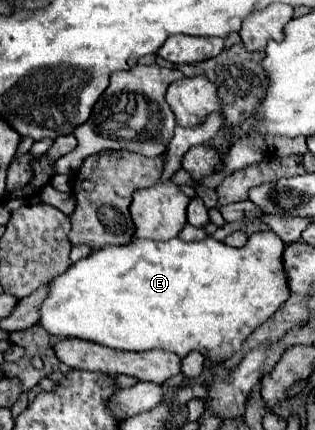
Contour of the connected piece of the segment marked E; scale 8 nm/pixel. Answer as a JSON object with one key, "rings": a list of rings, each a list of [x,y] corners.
{"rings":[[[258,231],[252,233],[248,237],[248,243],[240,249],[230,247],[222,241],[216,241],[212,237],[206,237],[202,241],[196,243],[184,243],[178,237],[170,239],[170,241],[150,241],[150,239],[138,239],[132,241],[128,245],[108,245],[102,247],[98,251],[92,251],[88,257],[80,259],[78,263],[72,263],[66,273],[54,277],[50,281],[50,297],[42,303],[40,307],[40,325],[56,337],[64,338],[79,338],[86,339],[86,341],[94,341],[98,345],[104,347],[112,347],[112,349],[122,349],[122,351],[146,351],[146,349],[164,349],[164,351],[172,351],[178,357],[186,357],[190,351],[200,351],[204,357],[210,357],[212,367],[220,365],[222,361],[226,361],[230,357],[230,353],[236,353],[242,349],[244,341],[248,339],[248,335],[262,325],[268,317],[272,317],[272,313],[276,313],[276,309],[288,299],[288,277],[284,277],[284,263],[280,261],[284,253],[284,241],[272,233],[272,231]]]}

